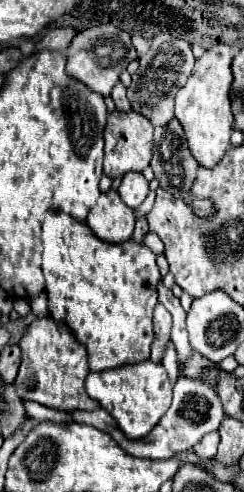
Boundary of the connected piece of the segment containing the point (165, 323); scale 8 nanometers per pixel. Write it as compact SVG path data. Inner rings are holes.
M156 305L154 309L154 333L156 333L156 341L152 345L152 353L150 353L150 361L158 363L162 359L164 347L170 339L170 329L172 329L172 315L168 313L168 309L164 305Z

